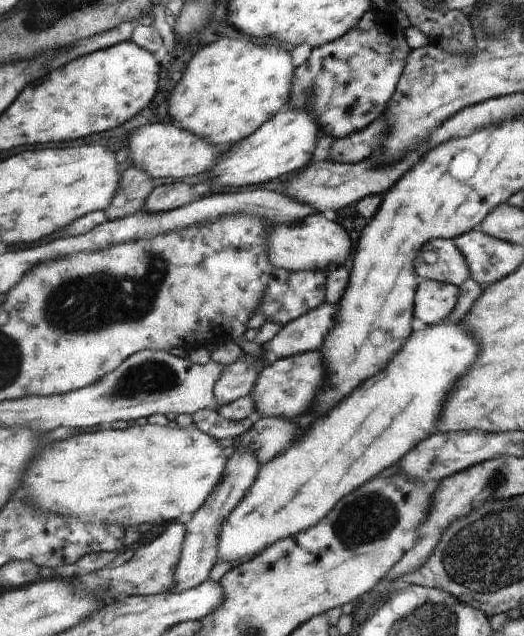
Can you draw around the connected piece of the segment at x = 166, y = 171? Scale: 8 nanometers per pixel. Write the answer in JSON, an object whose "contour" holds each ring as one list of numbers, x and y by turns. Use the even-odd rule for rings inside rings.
{"contour":[[151,123,145,127,139,127,133,131,127,139,128,158,133,166,145,170,152,179,156,177,171,177,171,179,181,179,181,177,195,177,199,173,208,173,209,168,213,168,219,162,222,153,218,146,212,146,203,141,202,138,195,137,195,134,182,130,175,124]]}

